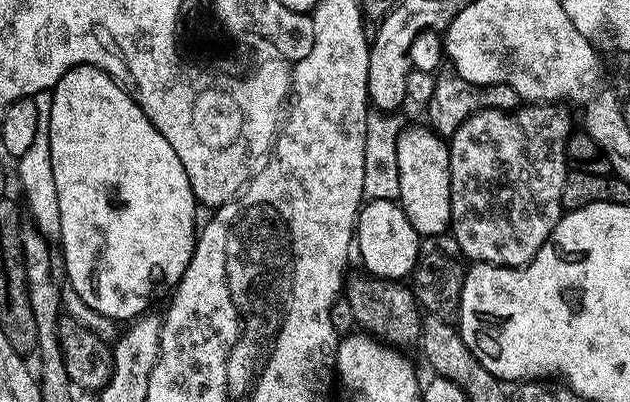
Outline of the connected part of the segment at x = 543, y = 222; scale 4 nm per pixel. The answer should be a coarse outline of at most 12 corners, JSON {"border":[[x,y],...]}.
{"border":[[566,106],[449,136],[450,234],[523,267],[565,214]]}

